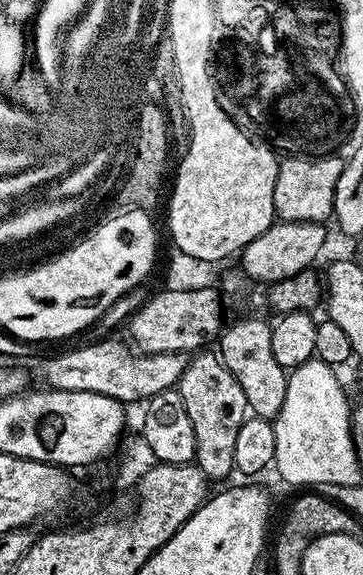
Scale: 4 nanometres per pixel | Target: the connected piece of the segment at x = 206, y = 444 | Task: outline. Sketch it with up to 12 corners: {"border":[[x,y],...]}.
{"border":[[196,352],[177,388],[193,422],[194,464],[235,473],[249,410],[214,352]]}

